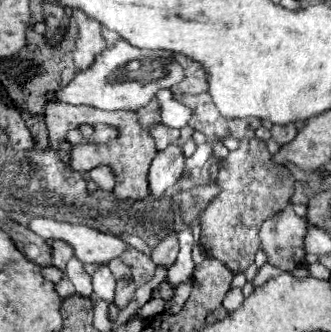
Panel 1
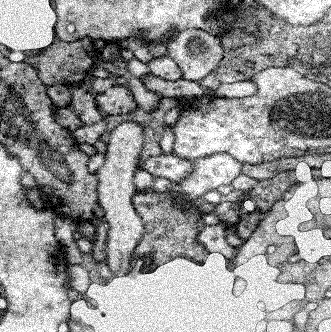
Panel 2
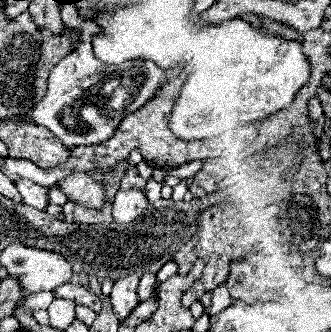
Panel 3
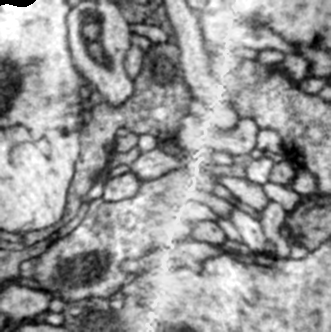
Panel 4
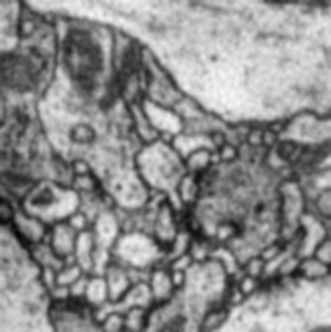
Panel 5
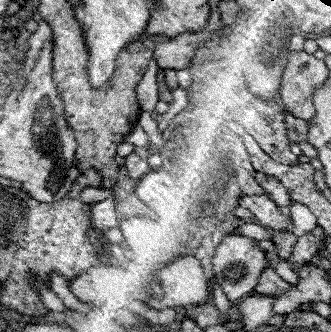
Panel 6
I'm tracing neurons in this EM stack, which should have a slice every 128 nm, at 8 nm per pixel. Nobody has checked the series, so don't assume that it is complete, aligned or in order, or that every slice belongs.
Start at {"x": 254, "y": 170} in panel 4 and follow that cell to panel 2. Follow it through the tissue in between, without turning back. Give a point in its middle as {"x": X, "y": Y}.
{"x": 88, "y": 135}

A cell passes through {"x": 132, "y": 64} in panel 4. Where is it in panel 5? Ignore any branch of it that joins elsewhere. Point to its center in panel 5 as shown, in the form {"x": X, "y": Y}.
{"x": 294, "y": 202}

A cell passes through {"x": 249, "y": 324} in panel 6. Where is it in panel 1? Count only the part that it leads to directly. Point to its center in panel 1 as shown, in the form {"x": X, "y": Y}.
{"x": 154, "y": 307}

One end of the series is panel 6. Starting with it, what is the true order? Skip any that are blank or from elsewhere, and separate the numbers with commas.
6, 3, 1, 5, 2, 4

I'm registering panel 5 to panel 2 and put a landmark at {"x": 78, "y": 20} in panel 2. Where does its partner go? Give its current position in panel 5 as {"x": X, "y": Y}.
{"x": 42, "y": 319}

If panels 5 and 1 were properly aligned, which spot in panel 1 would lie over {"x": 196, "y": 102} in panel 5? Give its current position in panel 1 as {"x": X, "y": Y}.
{"x": 213, "y": 94}

